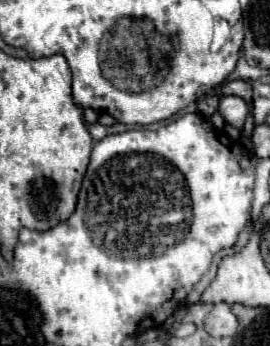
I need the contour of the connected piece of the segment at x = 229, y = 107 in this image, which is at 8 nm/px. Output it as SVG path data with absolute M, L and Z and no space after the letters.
M235 95L221 97L219 113L229 125L233 125L235 129L243 129L245 117L249 115L249 103L243 97L235 97Z

